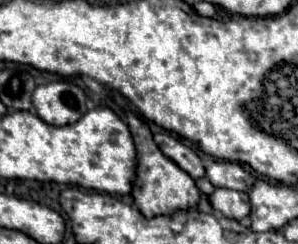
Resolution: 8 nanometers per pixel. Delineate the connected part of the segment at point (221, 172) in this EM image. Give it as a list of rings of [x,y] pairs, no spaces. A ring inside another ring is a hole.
[[[213,161],[205,173],[215,187],[227,187],[235,191],[249,191],[255,181],[239,163],[229,161]]]

